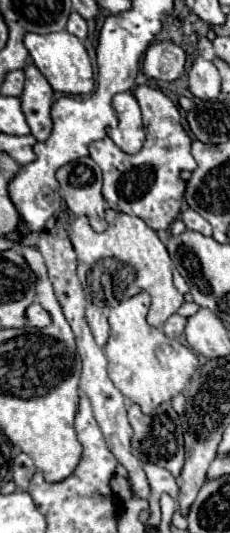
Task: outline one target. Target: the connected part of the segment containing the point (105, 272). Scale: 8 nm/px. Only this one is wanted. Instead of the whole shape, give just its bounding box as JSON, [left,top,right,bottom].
[70,209,184,327]

